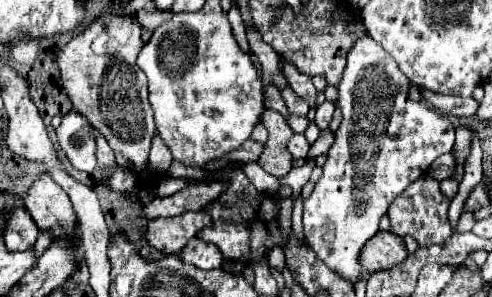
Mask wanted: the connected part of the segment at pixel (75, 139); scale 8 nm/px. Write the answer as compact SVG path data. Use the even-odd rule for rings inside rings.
M68 111L56 129L58 143L66 151L70 163L86 173L96 169L96 137L90 123L78 111Z

